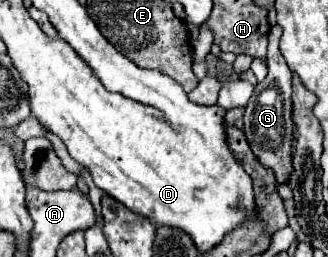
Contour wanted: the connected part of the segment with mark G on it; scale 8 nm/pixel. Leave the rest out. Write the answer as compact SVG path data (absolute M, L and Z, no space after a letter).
M274 25L270 29L270 35L268 35L268 55L266 55L268 75L266 75L264 81L260 81L254 87L254 93L252 93L252 97L250 97L248 105L246 105L246 111L244 111L244 133L246 133L246 139L250 143L250 149L258 157L258 161L264 167L268 167L268 169L274 171L276 183L288 183L288 175L292 173L292 141L294 141L294 123L292 123L292 71L288 69L284 57L280 55L280 49L278 49L280 35L282 35L282 29L278 25Z

